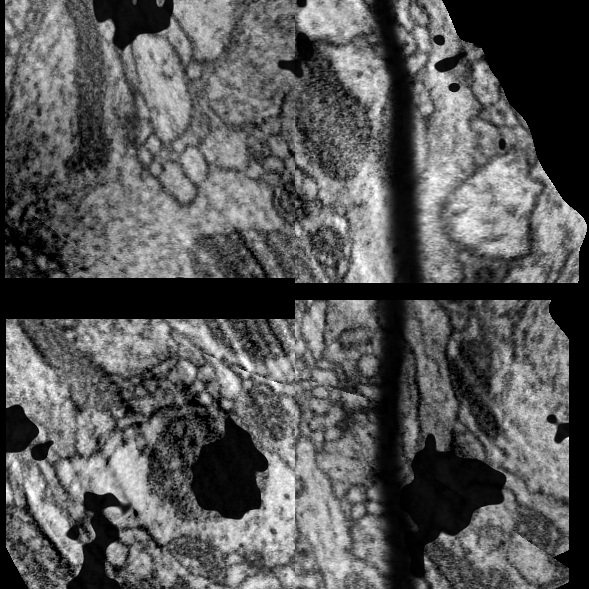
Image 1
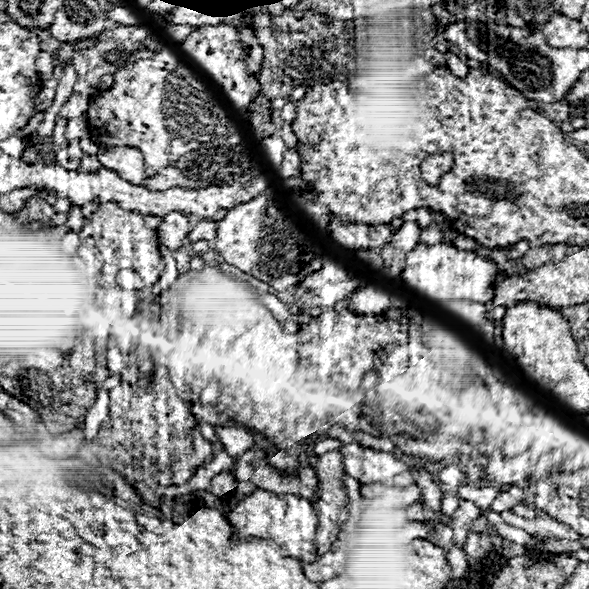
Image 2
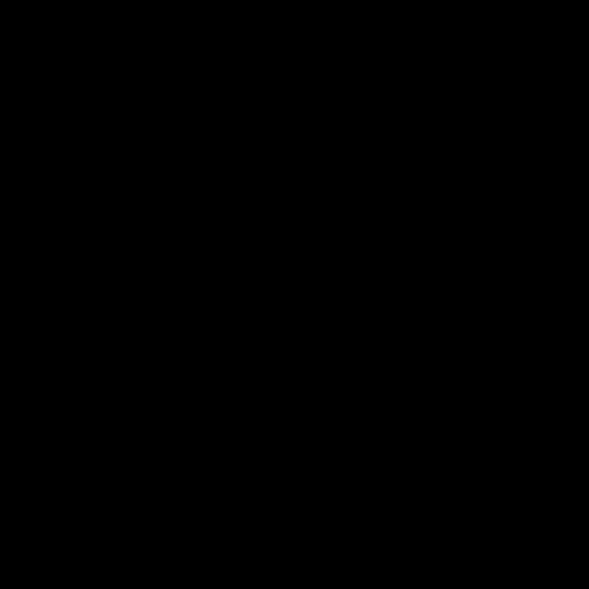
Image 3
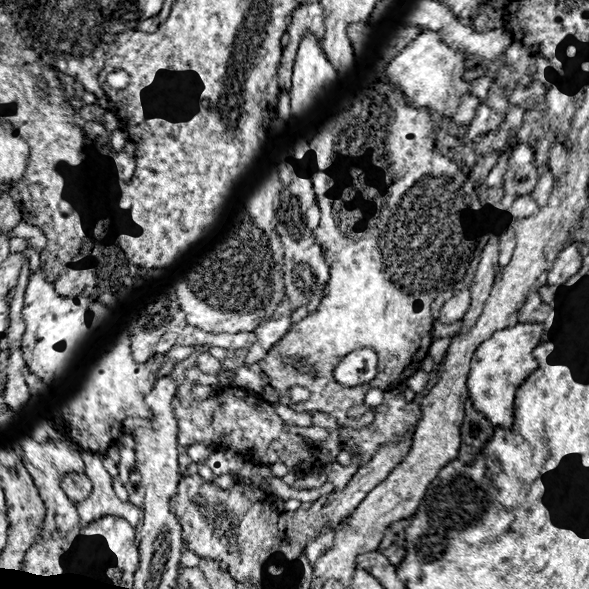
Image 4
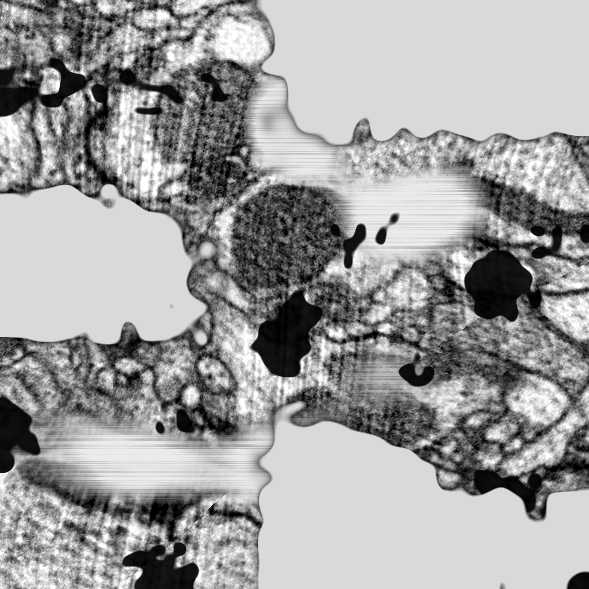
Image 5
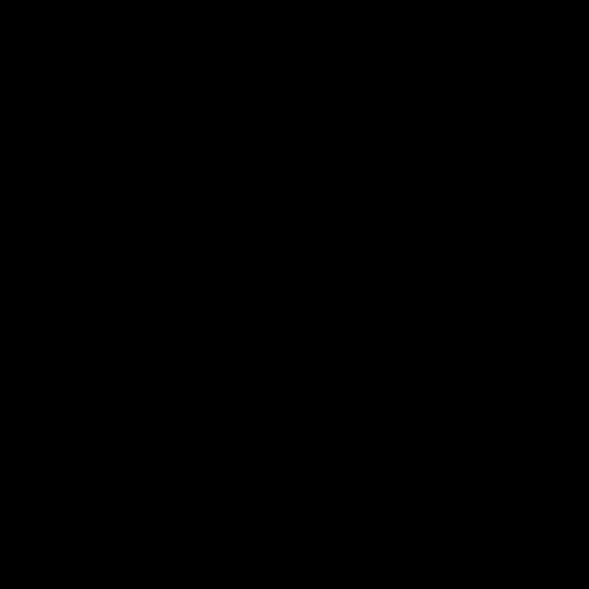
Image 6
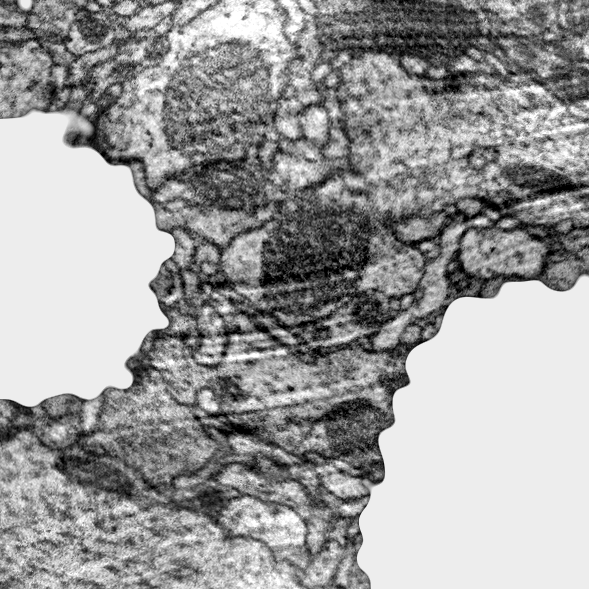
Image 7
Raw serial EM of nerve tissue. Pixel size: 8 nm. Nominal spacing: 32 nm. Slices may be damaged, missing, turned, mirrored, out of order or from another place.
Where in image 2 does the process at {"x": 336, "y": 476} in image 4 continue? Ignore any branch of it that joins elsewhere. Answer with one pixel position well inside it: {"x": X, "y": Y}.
{"x": 115, "y": 362}

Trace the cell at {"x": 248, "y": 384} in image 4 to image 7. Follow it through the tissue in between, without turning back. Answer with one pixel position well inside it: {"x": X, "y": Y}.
{"x": 191, "y": 280}

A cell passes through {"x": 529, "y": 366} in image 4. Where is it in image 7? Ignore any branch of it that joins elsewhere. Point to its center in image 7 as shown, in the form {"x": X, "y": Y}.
{"x": 277, "y": 524}

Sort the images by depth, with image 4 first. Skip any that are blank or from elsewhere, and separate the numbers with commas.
4, 1, 5, 7, 2

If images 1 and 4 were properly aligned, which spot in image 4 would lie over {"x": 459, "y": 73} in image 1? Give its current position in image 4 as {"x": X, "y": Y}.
{"x": 548, "y": 243}

